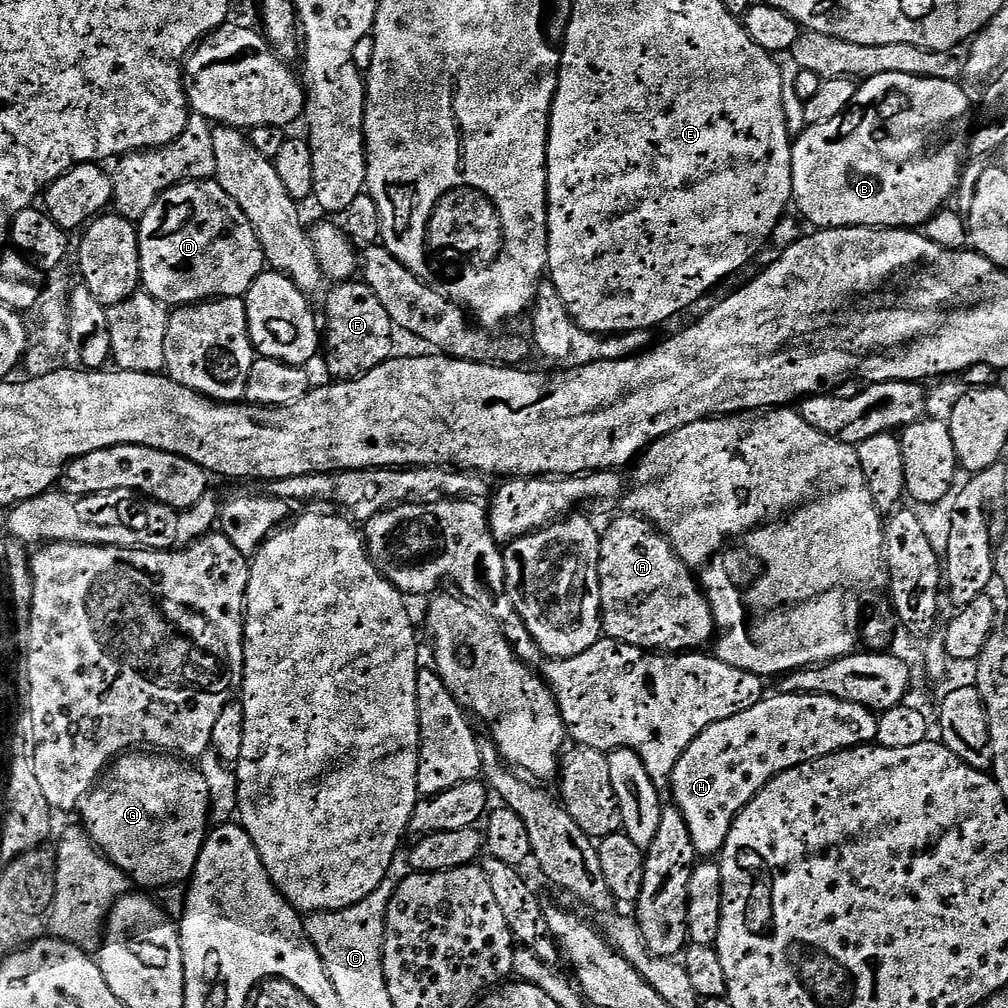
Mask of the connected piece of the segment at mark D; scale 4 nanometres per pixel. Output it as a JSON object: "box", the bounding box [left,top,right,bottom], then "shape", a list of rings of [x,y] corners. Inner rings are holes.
{"box":[138,179,265,307],"shape":[[[215,179],[188,180],[166,189],[138,222],[141,287],[171,307],[220,296],[245,297],[265,267],[264,250],[245,212]]]}

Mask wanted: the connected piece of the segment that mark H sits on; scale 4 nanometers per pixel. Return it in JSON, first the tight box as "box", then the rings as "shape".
{"box":[670,691,878,858],"shape":[[[785,691],[783,695],[784,696],[765,695],[763,700],[758,701],[756,704],[751,704],[746,710],[742,710],[730,718],[722,718],[720,722],[714,722],[710,726],[706,726],[706,730],[702,730],[702,734],[698,734],[698,736],[694,738],[694,742],[690,742],[690,746],[686,746],[686,750],[682,756],[678,758],[678,762],[672,770],[672,779],[670,781],[670,793],[672,792],[671,803],[682,814],[682,818],[686,818],[686,830],[690,832],[690,842],[694,844],[697,857],[712,858],[724,849],[724,843],[730,834],[732,824],[736,821],[736,816],[773,780],[773,778],[775,778],[775,776],[781,776],[781,774],[793,767],[793,765],[801,759],[800,748],[807,746],[808,735],[810,735],[812,731],[820,732],[820,750],[818,750],[820,756],[833,756],[835,752],[845,752],[848,748],[868,746],[876,739],[876,722],[878,716],[877,713],[873,712],[870,708],[863,708],[854,702],[846,702],[842,698],[819,696],[818,694],[810,694],[809,692]]]}

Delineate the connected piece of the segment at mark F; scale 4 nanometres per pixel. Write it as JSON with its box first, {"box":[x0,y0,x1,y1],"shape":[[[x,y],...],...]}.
{"box":[322,281,394,379],"shape":[[[341,281],[332,287],[324,306],[326,326],[322,344],[326,350],[326,366],[335,379],[357,378],[393,357],[394,325],[388,311],[365,281]]]}

